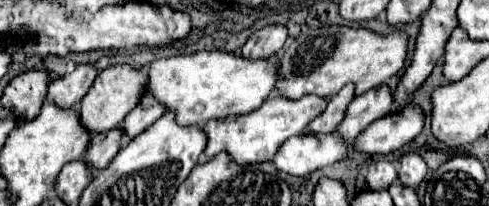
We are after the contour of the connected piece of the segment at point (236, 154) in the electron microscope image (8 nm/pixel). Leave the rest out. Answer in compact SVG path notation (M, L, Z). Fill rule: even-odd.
M273 94L263 102L261 108L253 110L253 114L241 114L241 118L223 118L221 122L207 122L205 126L201 126L201 130L207 136L205 154L207 158L213 158L225 150L233 158L233 162L241 166L253 164L253 162L267 162L275 156L277 148L281 146L281 142L285 142L285 138L303 134L307 130L307 124L317 114L321 114L325 106L327 106L327 100L317 98L315 94L307 94L299 100L287 100Z

